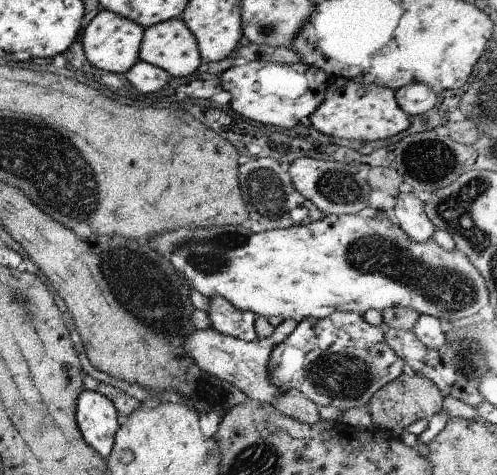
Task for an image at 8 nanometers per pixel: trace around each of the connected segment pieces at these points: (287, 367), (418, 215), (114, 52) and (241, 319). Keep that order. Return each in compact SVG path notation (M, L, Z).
M334 313L325 319L305 318L292 333L276 346L272 352L269 366L269 378L282 394L297 390L306 398L323 406L336 407L343 412L348 409L365 408L374 393L398 378L403 372L405 360L387 343L385 330L372 326L356 313Z
M412 191L400 192L396 197L395 217L410 238L415 241L432 239L435 224L428 218L425 202L415 196Z
M100 11L84 28L81 38L84 54L96 68L124 74L136 61L140 60L140 44L144 40L145 29L138 23L114 14L112 11Z
M224 297L209 298L207 313L211 327L222 334L245 341L253 341L257 337L254 313L235 307Z

